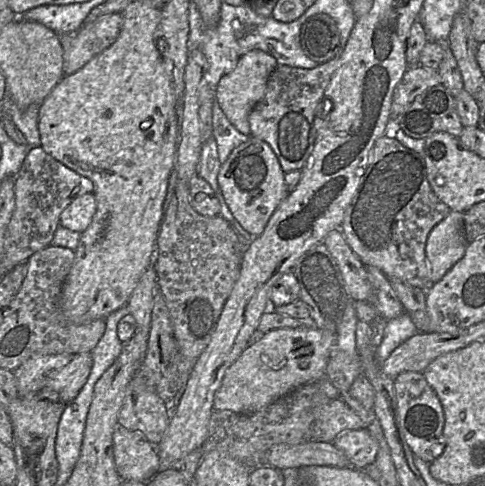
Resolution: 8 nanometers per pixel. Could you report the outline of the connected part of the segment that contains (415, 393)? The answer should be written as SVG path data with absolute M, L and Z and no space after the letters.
M402 372L393 378L393 383L401 433L415 455L432 462L442 449L444 411L440 399L422 372Z

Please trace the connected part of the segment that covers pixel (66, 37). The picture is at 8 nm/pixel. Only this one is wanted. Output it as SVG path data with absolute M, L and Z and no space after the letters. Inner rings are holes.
M112 13L78 30L59 35L63 49L63 73L71 75L92 58L110 47L118 38L123 24L121 13Z

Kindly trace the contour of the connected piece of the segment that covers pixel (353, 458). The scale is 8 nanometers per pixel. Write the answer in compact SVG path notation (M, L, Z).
M366 428L343 431L330 443L342 451L356 469L365 469L375 462L378 445Z

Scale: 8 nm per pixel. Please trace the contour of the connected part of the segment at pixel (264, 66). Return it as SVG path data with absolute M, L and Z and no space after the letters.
M255 49L243 55L236 68L219 80L215 89L215 99L229 122L240 133L251 135L249 114L253 107L264 97L268 78L277 66L278 62L272 55Z

